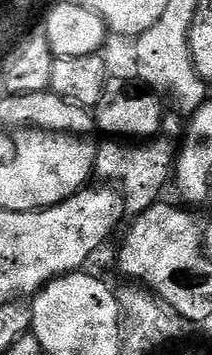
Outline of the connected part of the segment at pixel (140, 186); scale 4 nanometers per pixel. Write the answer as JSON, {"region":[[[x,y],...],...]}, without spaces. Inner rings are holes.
{"region":[[[172,120],[165,121],[163,132],[151,140],[141,141],[139,144],[129,144],[124,140],[104,140],[96,148],[95,177],[100,180],[112,182],[124,182],[122,197],[124,208],[129,215],[137,216],[146,212],[156,202],[161,201],[164,185],[171,183],[176,168],[176,156],[178,153],[178,138],[172,133],[176,126]]]}

